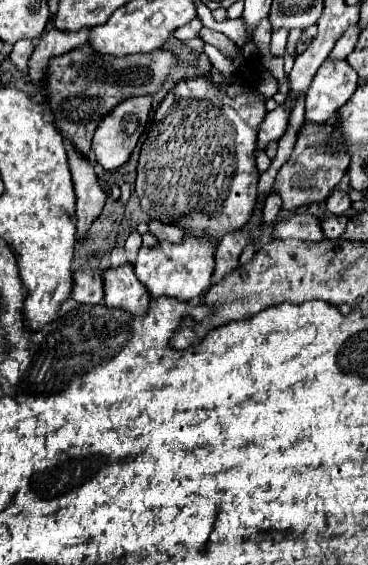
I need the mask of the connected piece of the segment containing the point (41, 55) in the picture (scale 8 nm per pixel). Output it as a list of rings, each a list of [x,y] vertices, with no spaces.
[[[48,23],[30,57],[30,75],[34,79],[34,85],[40,83],[42,75],[44,75],[44,67],[48,65],[48,59],[52,55],[62,55],[64,51],[72,51],[76,47],[86,45],[88,35],[90,35],[88,29],[84,29],[80,33],[62,33],[58,29],[54,29],[52,23]]]

